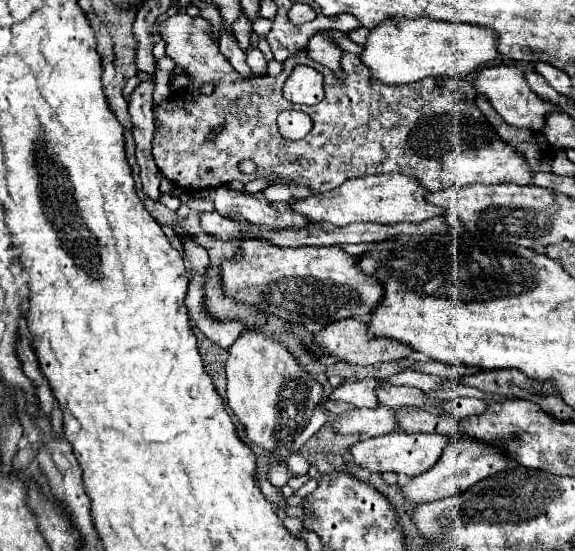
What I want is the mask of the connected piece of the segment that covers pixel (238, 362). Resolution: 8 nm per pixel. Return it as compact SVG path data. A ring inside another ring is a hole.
M244 331L228 353L228 405L244 425L246 437L266 451L290 449L320 403L322 385L294 361L284 345L258 331Z

